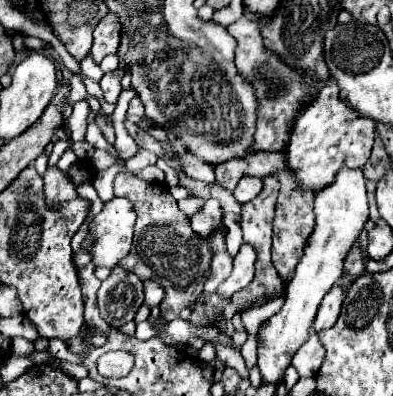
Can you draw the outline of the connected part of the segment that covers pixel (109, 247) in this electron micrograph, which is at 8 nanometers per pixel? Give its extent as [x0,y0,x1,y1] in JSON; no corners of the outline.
[88,198,136,268]

